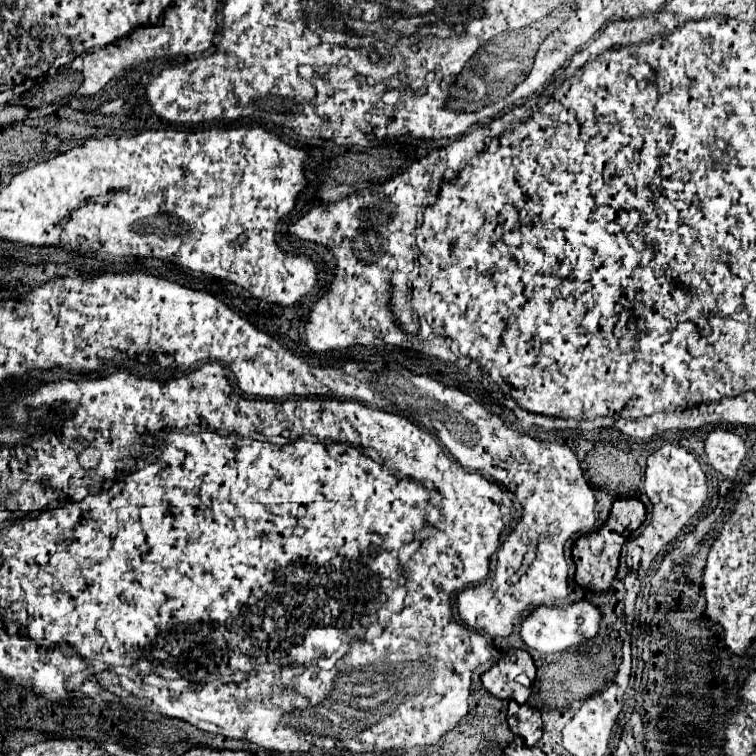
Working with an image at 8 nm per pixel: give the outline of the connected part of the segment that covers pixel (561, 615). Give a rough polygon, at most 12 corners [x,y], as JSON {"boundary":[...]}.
{"boundary":[[581,599],[521,621],[529,649],[561,653],[593,639],[601,611]]}

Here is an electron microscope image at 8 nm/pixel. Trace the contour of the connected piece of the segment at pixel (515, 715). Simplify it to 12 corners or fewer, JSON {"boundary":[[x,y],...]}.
{"boundary":[[509,701],[509,729],[529,747],[541,739],[541,713]]}

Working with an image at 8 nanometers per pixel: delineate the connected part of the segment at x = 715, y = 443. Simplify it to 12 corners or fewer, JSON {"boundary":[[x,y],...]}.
{"boundary":[[711,431],[705,455],[724,480],[734,481],[745,443],[731,431]]}

